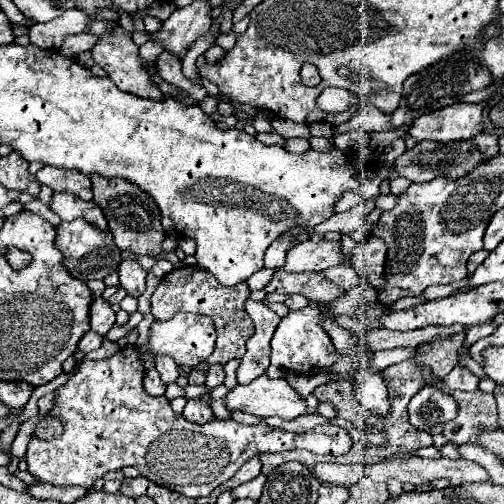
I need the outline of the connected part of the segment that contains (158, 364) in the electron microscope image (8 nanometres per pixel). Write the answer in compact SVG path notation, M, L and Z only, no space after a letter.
M158 355L154 359L154 369L160 373L162 381L164 383L172 383L178 379L178 365L172 357L166 357L166 355Z

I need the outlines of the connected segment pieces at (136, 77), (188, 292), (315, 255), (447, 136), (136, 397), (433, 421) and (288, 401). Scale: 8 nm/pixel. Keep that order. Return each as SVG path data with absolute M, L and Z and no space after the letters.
M118 27L112 35L102 35L98 45L92 49L92 57L108 73L108 77L114 81L114 85L120 91L138 95L142 99L152 99L152 101L162 101L164 99L158 85L150 79L150 73L144 71L144 63L140 63L138 45L132 41L132 37L122 27Z
M180 267L174 269L172 273L168 273L158 289L152 295L152 315L158 321L168 321L172 319L176 313L180 311L194 311L200 315L208 315L214 319L216 331L218 331L218 339L216 339L216 349L214 353L205 360L208 365L214 363L226 363L230 359L240 359L246 351L246 341L250 339L254 327L252 321L248 319L246 311L244 311L244 299L248 299L250 289L246 283L238 283L234 287L224 287L218 283L216 277L212 277L208 271L200 269L200 267Z
M308 239L288 251L284 271L324 271L342 263L348 263L348 257L342 253L340 243Z
M454 103L422 115L414 121L410 135L416 141L452 143L472 139L482 131L482 109L486 103Z
M124 347L116 355L102 359L102 361L82 361L78 371L70 377L70 381L56 391L56 407L50 411L52 415L60 415L64 421L62 437L54 441L40 441L30 439L26 451L28 473L32 473L40 483L50 483L58 487L80 485L90 489L96 479L102 479L110 471L118 471L126 465L132 465L144 475L146 479L154 481L156 485L168 487L178 491L186 497L198 499L208 497L218 485L226 483L244 463L260 453L282 453L292 449L308 449L320 455L344 455L352 447L352 437L346 429L326 423L308 433L290 433L284 429L272 429L266 423L258 425L240 425L232 419L212 419L212 423L192 423L182 415L174 413L166 397L152 397L144 391L144 355L136 347Z
M422 387L408 403L410 423L430 435L442 433L444 423L456 417L456 401L438 387Z
M262 375L250 385L236 385L226 397L228 409L238 409L258 417L282 417L292 421L300 415L308 415L306 401L288 385L286 379L270 379Z

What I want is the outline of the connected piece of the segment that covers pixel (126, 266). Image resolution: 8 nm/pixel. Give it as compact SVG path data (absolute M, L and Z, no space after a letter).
M122 261L118 267L120 273L120 285L126 289L128 295L140 297L142 291L146 289L146 271L138 265L138 261Z

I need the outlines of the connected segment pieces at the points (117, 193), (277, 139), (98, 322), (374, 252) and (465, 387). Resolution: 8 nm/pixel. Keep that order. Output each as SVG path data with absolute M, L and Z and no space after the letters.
M92 175L90 179L94 187L94 201L102 207L108 219L108 229L114 235L114 243L122 251L128 249L136 255L160 255L166 231L160 225L162 213L156 207L156 201L146 191L134 187L134 183L128 183L126 179L104 179L102 175Z
M258 133L256 139L262 141L264 145L280 145L280 147L286 145L286 139L282 135L278 135L278 133Z
M96 297L92 301L92 307L90 307L90 327L92 331L96 331L98 335L106 335L110 331L110 327L114 325L116 321L116 315L110 307L108 301L104 301L102 297Z
M368 237L354 251L352 265L376 291L384 287L384 261L386 261L386 243L380 237Z
M454 369L452 373L448 373L444 379L444 383L448 381L450 389L460 389L460 391L476 391L478 389L478 377L474 373L470 373L468 369Z

